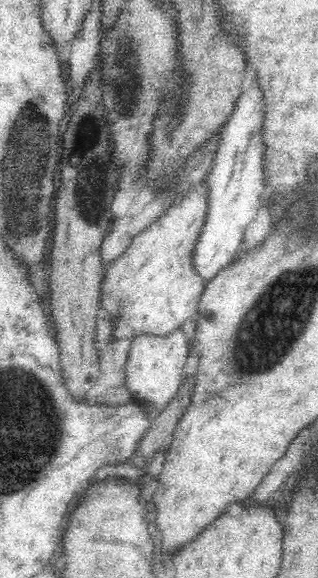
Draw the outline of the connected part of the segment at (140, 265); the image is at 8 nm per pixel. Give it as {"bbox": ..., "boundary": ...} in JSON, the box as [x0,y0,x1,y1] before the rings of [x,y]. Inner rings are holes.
{"bbox":[100,183,209,338],"boundary":[[[205,183],[199,189],[192,188],[181,199],[169,207],[163,215],[150,223],[145,229],[135,235],[132,243],[117,259],[113,260],[111,269],[102,279],[102,295],[100,310],[109,314],[116,321],[113,338],[135,337],[143,332],[166,334],[176,327],[197,316],[199,299],[206,286],[205,278],[195,268],[195,249],[201,237],[201,232],[207,221],[209,187]]]}

